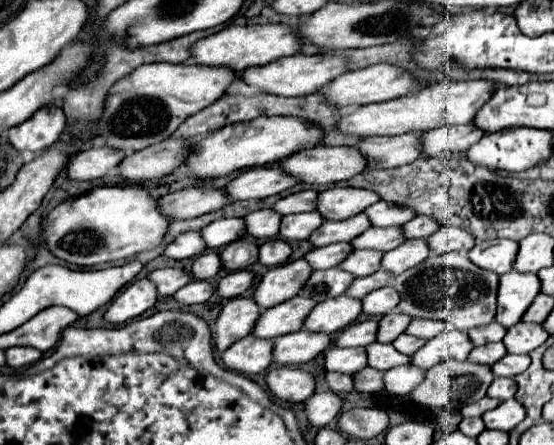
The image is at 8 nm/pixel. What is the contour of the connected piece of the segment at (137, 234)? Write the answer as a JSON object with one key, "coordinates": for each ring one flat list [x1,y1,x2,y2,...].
{"coordinates":[[99,187,79,197,59,203,43,221,41,237,47,249,79,267,93,267,117,259,135,257,145,249,153,249,163,241,169,221,157,215,157,201,141,187]]}

